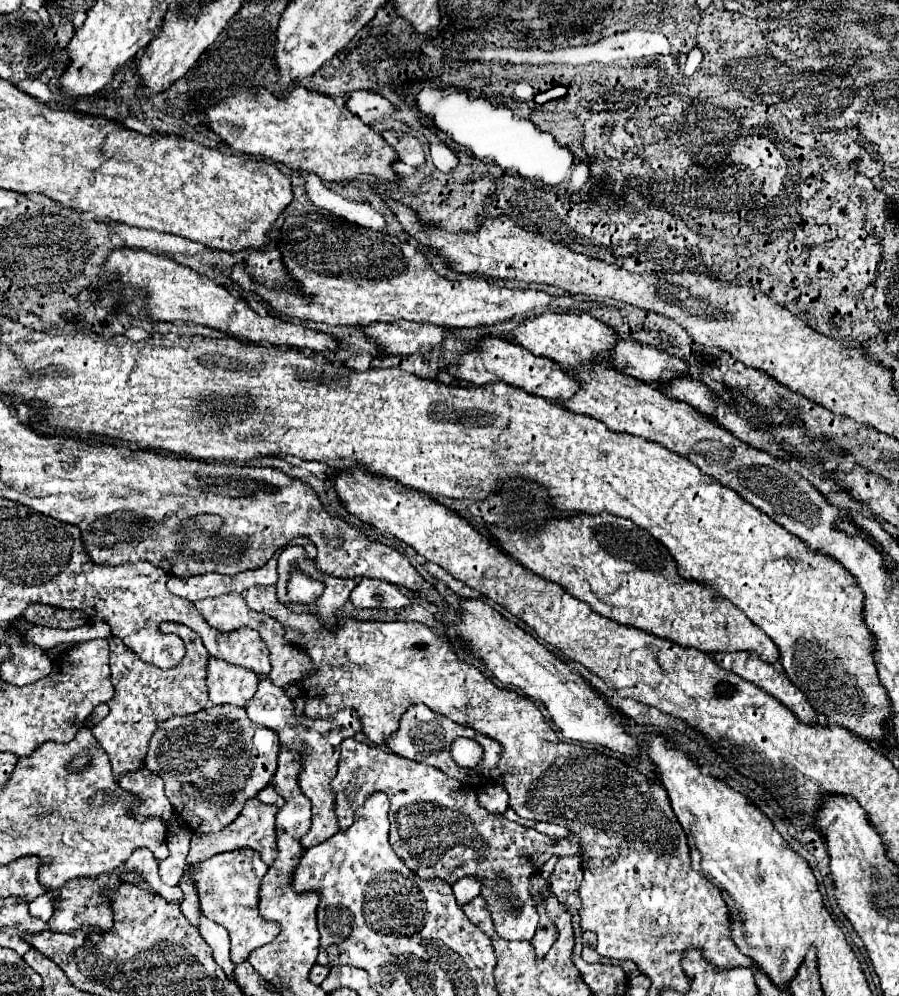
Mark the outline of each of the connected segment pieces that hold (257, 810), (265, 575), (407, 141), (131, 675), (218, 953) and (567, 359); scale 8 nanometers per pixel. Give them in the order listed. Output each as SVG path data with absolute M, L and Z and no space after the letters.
M252 798L246 802L244 810L240 812L240 816L226 826L220 832L212 832L212 834L192 834L192 844L190 844L190 852L186 856L186 864L198 864L202 860L208 860L214 854L220 852L232 852L232 850L240 850L240 848L252 848L256 852L260 852L262 860L266 864L272 864L276 858L276 830L274 830L274 816L276 816L276 806L268 806L262 804L258 798Z
M278 556L268 560L268 564L262 568L240 572L236 576L222 576L222 574L204 574L204 576L188 576L188 578L170 576L168 590L190 602L212 598L212 596L222 596L230 592L244 592L250 586L276 584L278 580L276 566L278 566Z
M384 130L382 138L398 152L398 160L402 160L404 164L410 164L414 168L424 164L424 148L414 136L400 134L394 130Z
M162 622L160 632L176 634L186 644L186 656L182 662L170 670L154 668L138 656L126 644L112 636L110 644L110 680L114 686L114 698L110 700L110 714L92 728L92 734L98 746L110 756L112 774L116 782L126 772L138 772L144 768L144 756L150 736L154 734L156 726L168 720L174 714L194 714L208 706L208 686L206 686L206 668L208 668L208 650L204 648L200 636L192 632L188 626L178 622Z
M200 916L198 930L200 930L202 938L208 942L208 946L212 948L214 960L218 962L218 966L224 970L224 974L228 974L230 980L234 980L234 962L228 956L228 950L230 950L228 932L222 926L218 926L212 920L208 920L206 916Z
M550 310L550 312L538 314L534 318L526 318L520 326L514 328L512 340L516 344L520 344L522 348L534 352L536 356L550 358L550 360L558 362L566 372L572 372L578 366L588 364L588 362L606 364L608 352L612 352L614 344L618 342L618 334L610 326L606 326L604 322L596 320L594 316L590 316L586 312L574 314L574 312L552 312Z

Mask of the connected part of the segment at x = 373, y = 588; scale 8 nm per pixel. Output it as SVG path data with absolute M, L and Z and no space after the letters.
M364 578L350 594L350 602L356 608L404 608L410 604L410 600L398 590L398 586L384 582L384 580L372 580Z

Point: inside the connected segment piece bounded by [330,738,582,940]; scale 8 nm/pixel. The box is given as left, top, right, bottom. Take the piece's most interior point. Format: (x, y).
(437, 827)

